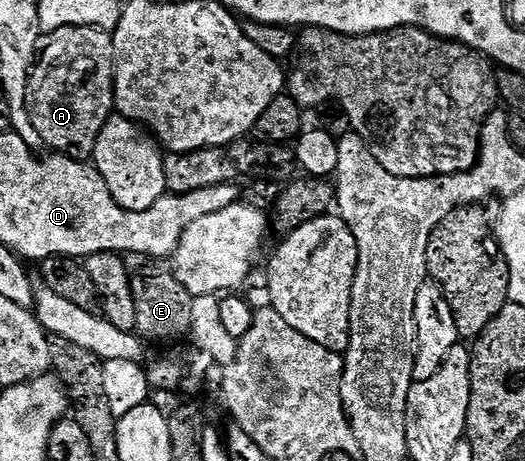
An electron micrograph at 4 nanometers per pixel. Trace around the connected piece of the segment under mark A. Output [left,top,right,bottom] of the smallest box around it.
[26,27,116,160]

